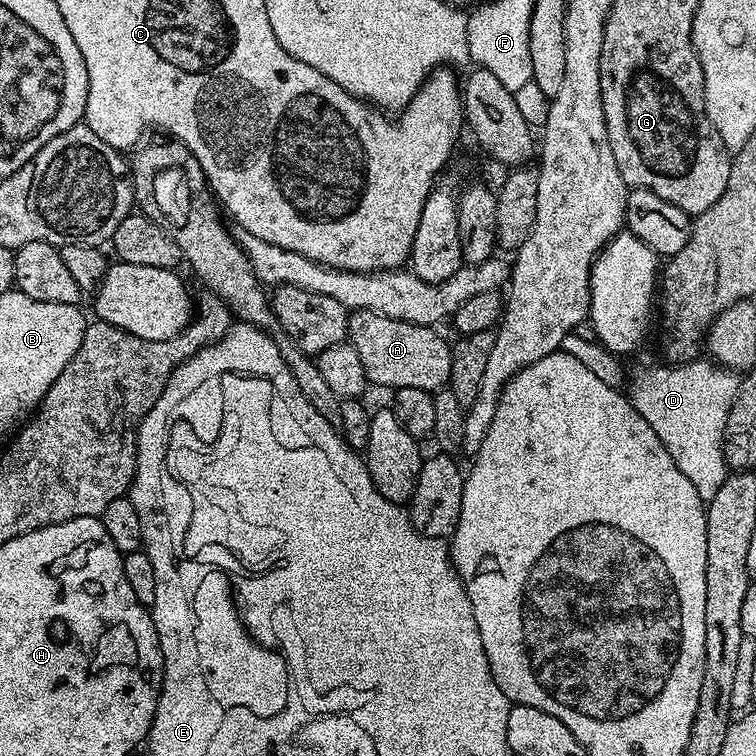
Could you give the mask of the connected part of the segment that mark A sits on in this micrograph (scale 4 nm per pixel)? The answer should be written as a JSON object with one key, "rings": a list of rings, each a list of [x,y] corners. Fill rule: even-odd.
{"rings":[[[358,310],[348,317],[346,340],[358,350],[362,370],[366,370],[373,385],[381,384],[389,390],[420,387],[435,394],[447,385],[452,365],[449,341],[444,341],[436,331],[435,327],[426,324],[386,318],[386,314],[374,314],[374,310]]]}

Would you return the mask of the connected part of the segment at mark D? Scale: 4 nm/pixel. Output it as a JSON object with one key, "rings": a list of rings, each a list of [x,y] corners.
{"rings":[[[699,359],[688,361],[682,365],[650,366],[642,369],[632,380],[630,399],[632,405],[646,419],[658,440],[673,458],[678,470],[690,479],[704,501],[712,500],[722,482],[728,475],[728,467],[724,461],[724,432],[729,421],[730,410],[739,388],[739,375],[733,369],[722,368],[712,362],[700,365]]]}

